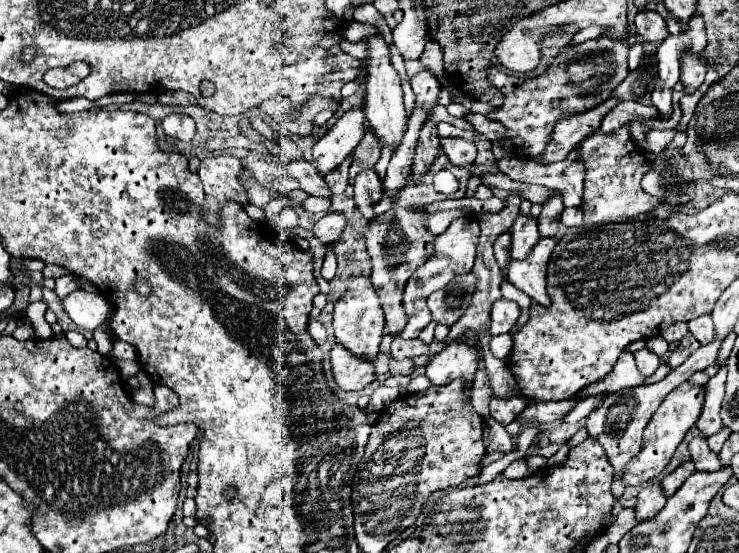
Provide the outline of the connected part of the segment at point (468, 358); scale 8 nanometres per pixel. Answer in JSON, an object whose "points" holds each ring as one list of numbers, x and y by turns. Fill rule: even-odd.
{"points":[[464,340,448,344,440,354,432,356,426,366,426,376,432,386,446,386,454,378,476,374,478,370,478,352,468,346]]}

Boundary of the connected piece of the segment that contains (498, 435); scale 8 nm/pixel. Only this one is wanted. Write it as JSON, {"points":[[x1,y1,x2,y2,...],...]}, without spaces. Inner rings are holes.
{"points":[[488,418,488,424,484,424,484,446,486,446,486,452,500,450,500,452,508,454,508,452,516,450,516,442,512,440,512,436,494,418]]}

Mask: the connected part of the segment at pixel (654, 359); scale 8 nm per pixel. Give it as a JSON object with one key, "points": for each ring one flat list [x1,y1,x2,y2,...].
{"points":[[642,348,638,352,634,352,634,358,636,358,636,364,638,364,638,370,644,374,644,376,650,376,656,372,656,368,660,366,660,358,650,352,648,348]]}

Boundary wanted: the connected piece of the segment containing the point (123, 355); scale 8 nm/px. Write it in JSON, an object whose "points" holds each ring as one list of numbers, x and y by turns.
{"points":[[116,340,114,342,114,346,112,346,112,352,110,352,110,358,114,358,114,360,134,360,136,358,136,348,132,348,130,344,124,344,124,342,120,342,120,340]]}

